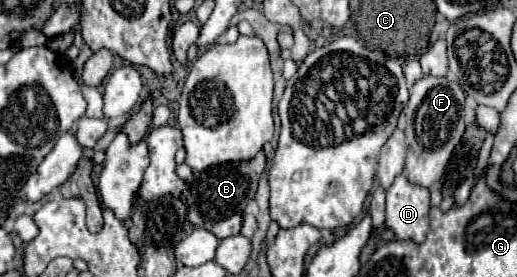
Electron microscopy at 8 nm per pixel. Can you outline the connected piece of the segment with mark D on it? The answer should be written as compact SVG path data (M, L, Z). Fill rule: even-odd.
M401 172L391 184L391 188L387 190L387 222L385 224L389 226L389 230L395 232L399 240L411 238L415 242L423 242L429 230L429 190L409 182L405 172Z

